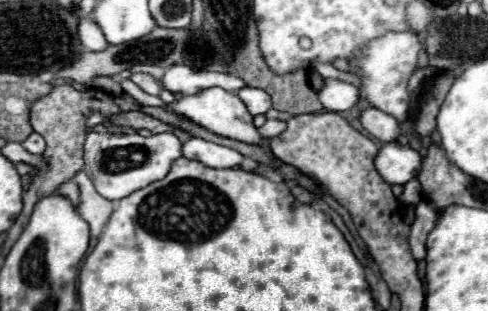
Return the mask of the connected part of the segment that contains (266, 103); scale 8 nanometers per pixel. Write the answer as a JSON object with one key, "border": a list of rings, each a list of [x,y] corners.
{"border":[[[244,86],[238,90],[238,98],[244,102],[246,110],[252,114],[252,116],[258,116],[258,114],[266,114],[270,108],[272,108],[272,102],[270,102],[270,96],[260,90],[260,88],[250,88],[250,86]]]}

